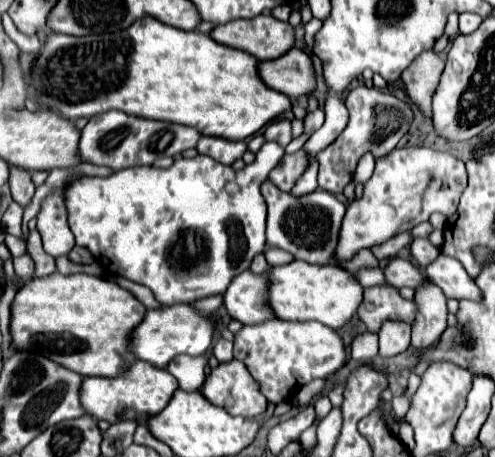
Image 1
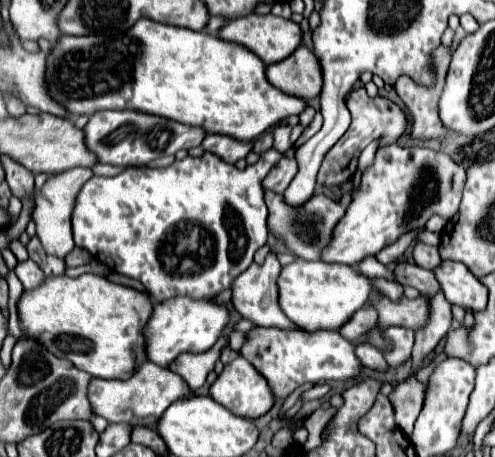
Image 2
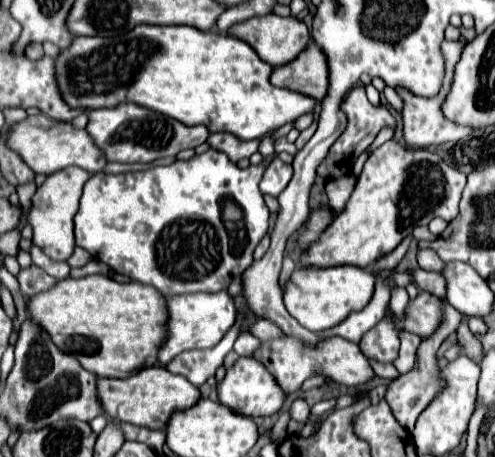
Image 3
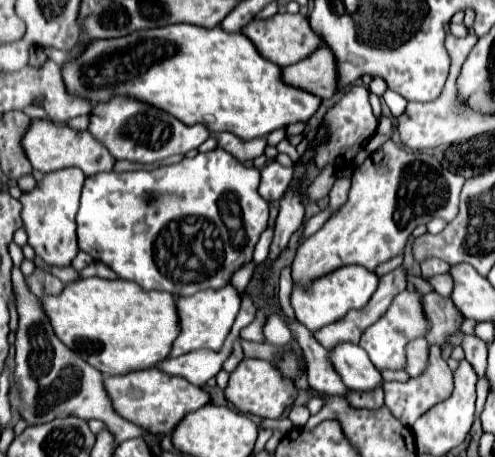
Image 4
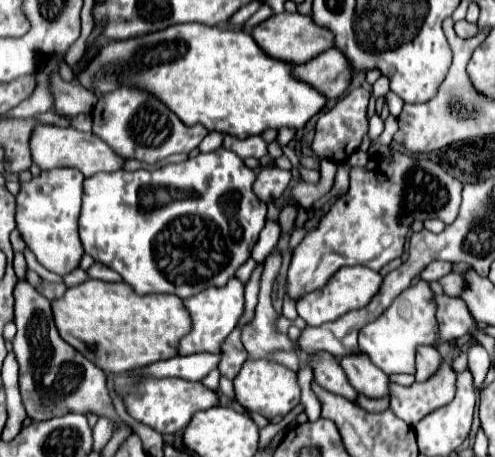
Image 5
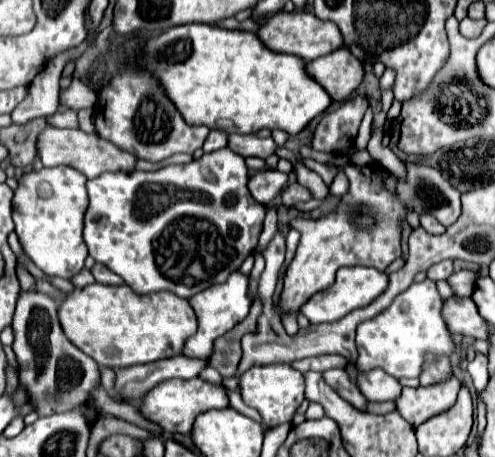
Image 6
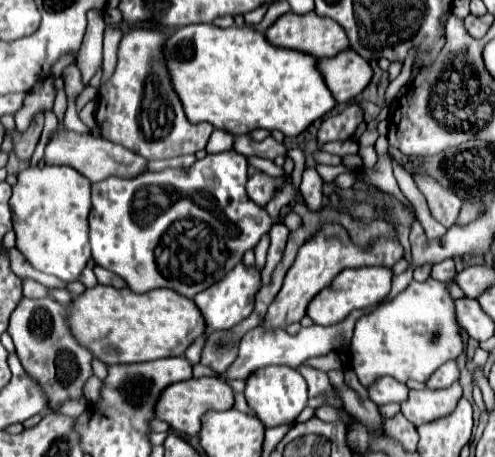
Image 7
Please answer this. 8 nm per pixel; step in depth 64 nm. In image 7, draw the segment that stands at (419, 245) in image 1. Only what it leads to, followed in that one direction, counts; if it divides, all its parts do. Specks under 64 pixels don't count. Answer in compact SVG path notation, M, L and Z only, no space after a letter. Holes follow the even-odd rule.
M444 260L440 264L434 264L432 266L432 272L430 272L430 276L434 280L440 280L440 282L450 282L454 278L454 274L456 274L454 260Z

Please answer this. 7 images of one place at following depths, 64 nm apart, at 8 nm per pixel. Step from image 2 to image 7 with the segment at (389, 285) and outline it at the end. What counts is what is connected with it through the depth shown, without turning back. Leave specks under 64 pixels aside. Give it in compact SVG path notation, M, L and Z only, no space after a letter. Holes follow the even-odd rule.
M428 278L426 282L410 282L396 298L362 316L356 322L350 356L362 386L370 386L378 376L392 376L400 382L424 382L440 364L458 358L462 350L464 344L454 314L454 300L446 284Z

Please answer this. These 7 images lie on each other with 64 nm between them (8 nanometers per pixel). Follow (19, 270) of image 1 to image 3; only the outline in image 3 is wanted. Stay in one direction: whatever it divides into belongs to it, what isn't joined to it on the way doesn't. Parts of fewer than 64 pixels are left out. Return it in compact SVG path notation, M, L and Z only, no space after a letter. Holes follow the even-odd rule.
M34 264L30 268L22 268L18 272L18 282L20 282L20 292L24 298L44 292L56 284L56 280L52 276L48 276L42 268L38 268Z

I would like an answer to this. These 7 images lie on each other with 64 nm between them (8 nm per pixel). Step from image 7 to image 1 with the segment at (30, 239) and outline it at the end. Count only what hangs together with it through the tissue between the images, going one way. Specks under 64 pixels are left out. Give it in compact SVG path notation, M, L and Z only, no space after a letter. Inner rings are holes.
M56 190L52 196L44 200L42 210L36 218L38 218L38 232L42 236L42 246L46 254L56 258L68 254L74 248L74 236L68 228L62 190Z

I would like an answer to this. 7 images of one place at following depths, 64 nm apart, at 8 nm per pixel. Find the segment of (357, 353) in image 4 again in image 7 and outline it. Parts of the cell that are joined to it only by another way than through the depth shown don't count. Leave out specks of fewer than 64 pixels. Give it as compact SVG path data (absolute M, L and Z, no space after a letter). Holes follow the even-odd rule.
M382 376L380 380L376 380L376 384L370 384L366 390L368 398L378 406L388 402L404 402L408 398L408 386L398 380L392 380L390 376Z

